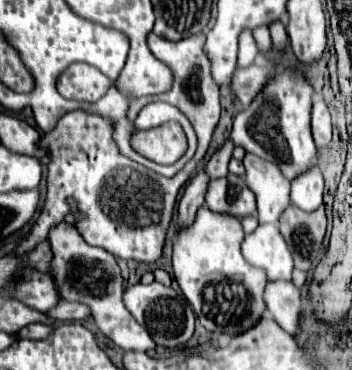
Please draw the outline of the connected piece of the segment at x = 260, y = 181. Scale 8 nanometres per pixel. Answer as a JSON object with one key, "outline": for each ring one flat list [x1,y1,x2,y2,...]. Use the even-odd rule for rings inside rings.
{"outline":[[247,153,243,159,245,183,257,197,259,223,277,223,279,215,289,205,289,183,283,179,279,167]]}

